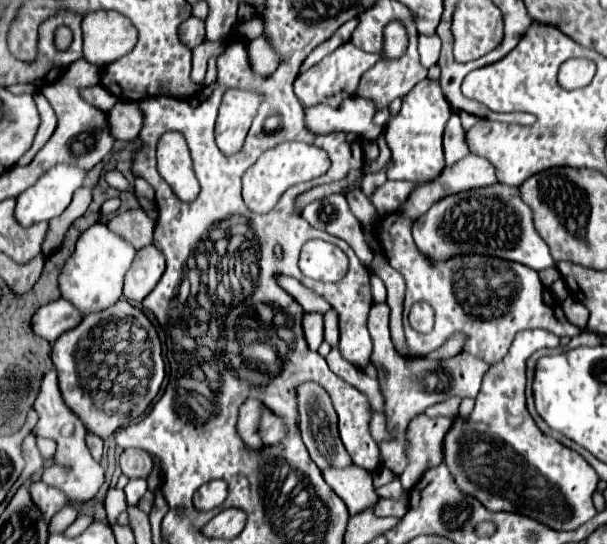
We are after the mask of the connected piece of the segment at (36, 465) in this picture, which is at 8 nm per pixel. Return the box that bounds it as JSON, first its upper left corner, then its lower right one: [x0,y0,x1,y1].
[21,433,43,483]

